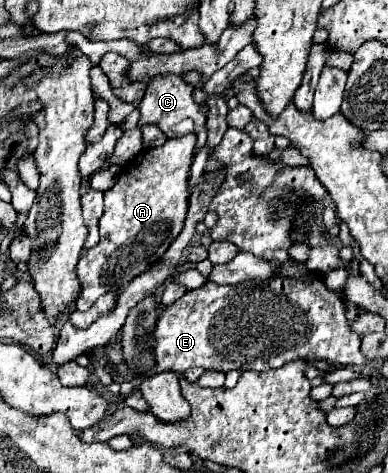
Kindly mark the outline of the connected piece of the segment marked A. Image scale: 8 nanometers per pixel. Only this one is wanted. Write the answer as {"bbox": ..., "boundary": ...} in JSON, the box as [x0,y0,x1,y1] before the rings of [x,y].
{"bbox":[76,134,196,310],"boundary":[[[196,134],[168,138],[164,146],[148,148],[130,160],[122,168],[114,188],[104,192],[106,208],[100,218],[100,242],[96,248],[88,250],[76,266],[82,286],[76,310],[88,310],[104,292],[118,290],[140,276],[162,258],[172,240],[180,234],[188,210],[188,178],[194,150]]]}

